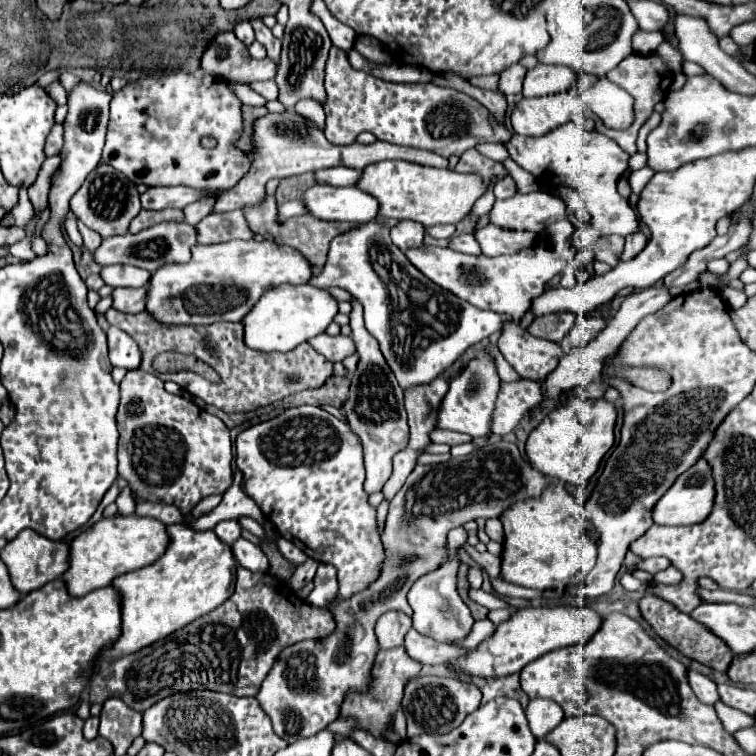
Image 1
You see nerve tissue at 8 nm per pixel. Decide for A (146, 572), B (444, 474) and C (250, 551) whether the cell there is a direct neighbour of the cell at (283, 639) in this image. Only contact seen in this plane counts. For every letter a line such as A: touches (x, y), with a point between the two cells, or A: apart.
A: touches (178, 628)
B: touches (298, 642)
C: touches (250, 570)

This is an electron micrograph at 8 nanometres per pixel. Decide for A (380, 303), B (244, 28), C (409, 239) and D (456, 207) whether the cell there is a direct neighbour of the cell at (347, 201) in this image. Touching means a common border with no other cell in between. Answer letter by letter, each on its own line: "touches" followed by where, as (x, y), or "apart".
A: touches (370, 220)
B: apart
C: apart
D: touches (371, 196)

